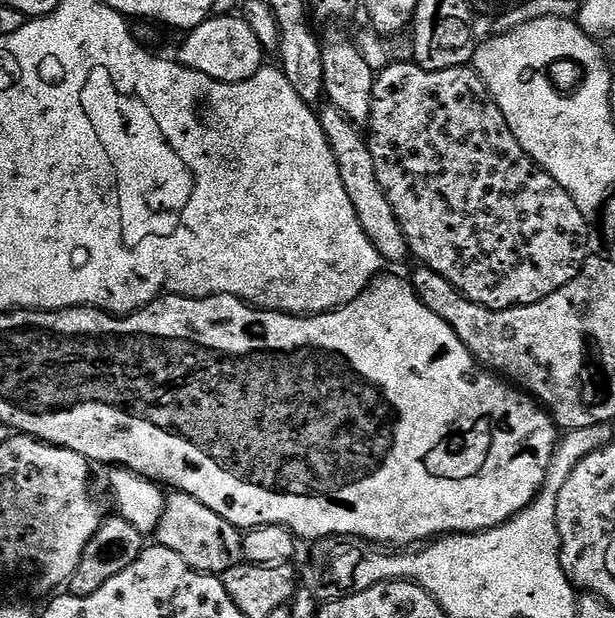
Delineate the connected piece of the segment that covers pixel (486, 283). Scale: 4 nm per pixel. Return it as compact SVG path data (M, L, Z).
M398 59L390 63L373 78L373 102L367 122L367 140L371 159L375 159L375 175L379 175L379 183L387 195L387 203L391 203L391 211L403 231L405 242L409 244L410 254L414 258L417 256L421 260L418 262L424 268L447 279L461 296L469 298L476 305L484 305L486 309L494 311L516 309L519 305L534 305L571 283L571 279L575 279L585 265L590 222L583 215L583 211L575 207L572 195L563 187L559 187L559 183L555 183L551 175L542 173L537 164L529 158L527 151L519 147L515 135L511 135L511 127L507 127L507 119L503 119L503 111L499 111L499 107L493 102L493 97L476 69L462 67L427 71L414 65L409 59Z

